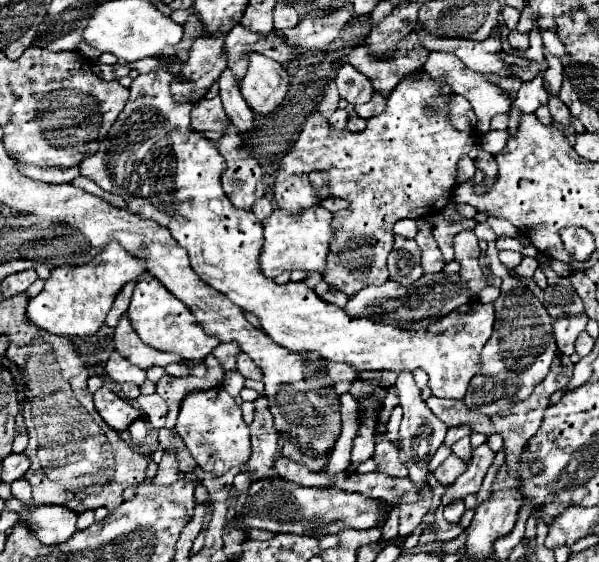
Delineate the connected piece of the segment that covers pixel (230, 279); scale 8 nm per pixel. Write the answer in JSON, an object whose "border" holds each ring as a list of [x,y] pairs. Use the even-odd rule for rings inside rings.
{"border":[[[158,69],[146,75],[138,75],[130,85],[130,97],[114,121],[108,139],[112,143],[102,143],[96,153],[84,157],[78,169],[80,175],[92,179],[104,191],[122,197],[128,203],[132,213],[138,213],[144,219],[154,219],[160,225],[168,227],[172,237],[184,245],[190,255],[192,269],[216,291],[224,293],[232,303],[244,311],[254,313],[260,319],[262,329],[272,337],[274,343],[290,351],[314,351],[320,353],[326,361],[350,363],[360,371],[414,371],[422,367],[430,375],[430,385],[434,387],[436,397],[464,399],[470,379],[480,369],[480,351],[492,335],[494,327],[494,303],[470,301],[452,313],[430,323],[424,331],[408,331],[396,325],[374,323],[366,317],[350,317],[344,309],[322,301],[312,289],[300,283],[276,285],[272,279],[266,279],[260,273],[258,257],[262,249],[262,225],[250,211],[236,209],[222,191],[220,175],[226,169],[224,157],[214,147],[214,141],[204,139],[202,133],[190,131],[190,111],[192,103],[176,103],[170,93],[172,73]]]}

